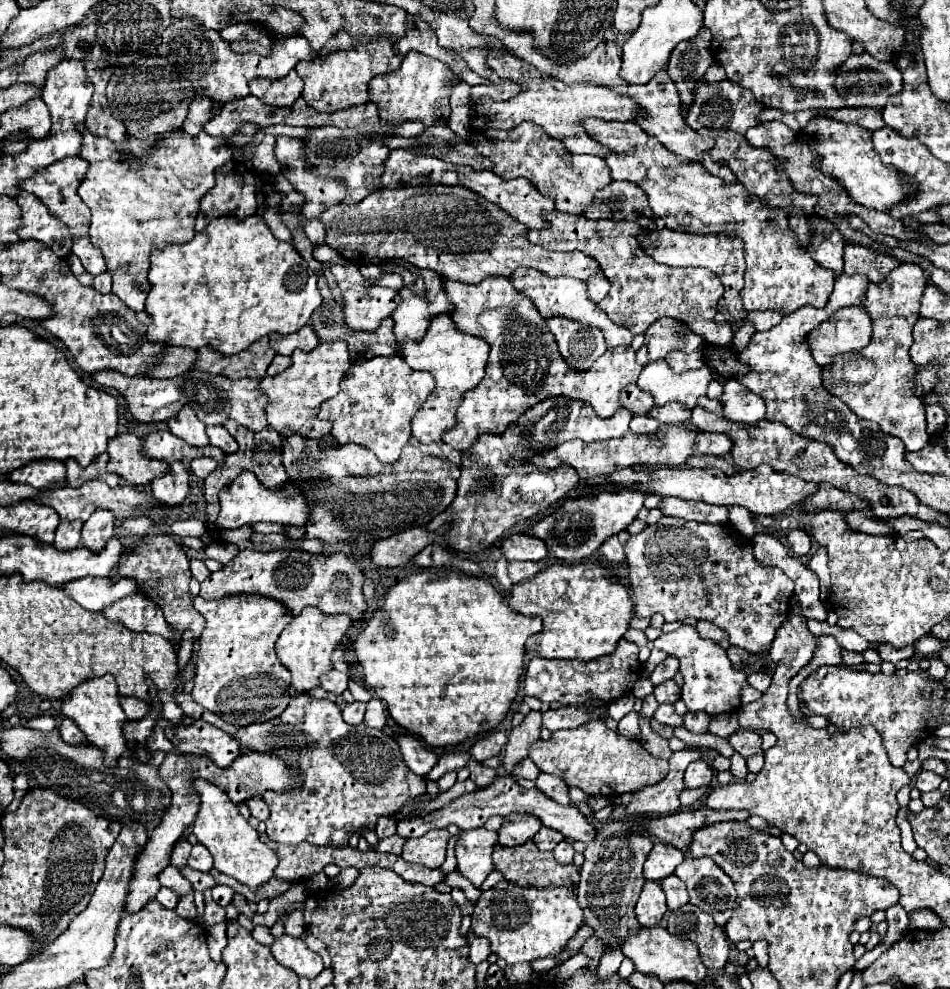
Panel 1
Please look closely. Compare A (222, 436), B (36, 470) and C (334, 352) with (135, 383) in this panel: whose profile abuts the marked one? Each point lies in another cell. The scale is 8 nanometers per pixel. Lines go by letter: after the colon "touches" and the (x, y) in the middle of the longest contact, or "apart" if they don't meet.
A: touches (213, 425)
B: apart
C: touches (265, 402)

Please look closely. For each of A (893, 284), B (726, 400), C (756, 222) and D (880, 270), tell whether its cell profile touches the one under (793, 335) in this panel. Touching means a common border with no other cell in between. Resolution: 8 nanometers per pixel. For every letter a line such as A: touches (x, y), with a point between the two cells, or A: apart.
A: touches (873, 423)
B: touches (755, 393)
C: touches (814, 306)
D: touches (858, 274)

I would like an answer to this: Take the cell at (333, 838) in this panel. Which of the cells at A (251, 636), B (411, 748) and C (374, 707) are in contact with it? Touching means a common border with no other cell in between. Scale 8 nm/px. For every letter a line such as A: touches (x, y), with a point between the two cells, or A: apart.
A: touches (270, 719)
B: touches (404, 760)
C: touches (373, 727)

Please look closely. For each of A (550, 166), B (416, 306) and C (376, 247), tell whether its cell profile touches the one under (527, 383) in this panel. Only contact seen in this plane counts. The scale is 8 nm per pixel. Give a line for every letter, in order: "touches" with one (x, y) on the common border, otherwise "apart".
A: apart
B: touches (446, 295)
C: touches (473, 283)

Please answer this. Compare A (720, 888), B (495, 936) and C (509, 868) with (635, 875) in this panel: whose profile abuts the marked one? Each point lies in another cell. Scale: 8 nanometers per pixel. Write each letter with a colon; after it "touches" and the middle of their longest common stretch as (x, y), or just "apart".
A: apart
B: touches (579, 904)
C: touches (579, 880)

